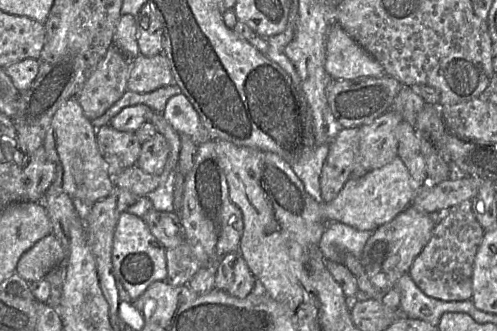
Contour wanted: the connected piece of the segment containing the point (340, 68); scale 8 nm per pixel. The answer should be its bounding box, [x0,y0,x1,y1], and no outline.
[325,22,387,80]

